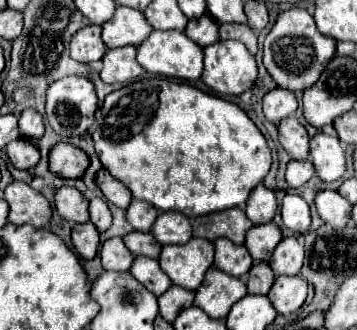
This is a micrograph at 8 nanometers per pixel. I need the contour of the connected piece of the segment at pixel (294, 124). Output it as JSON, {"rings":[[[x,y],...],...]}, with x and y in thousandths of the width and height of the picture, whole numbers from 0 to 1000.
{"rings":[[[807,352],[801,364],[784,370],[779,382],[784,400],[784,436],[796,442],[796,455],[812,467],[818,485],[857,485],[863,479],[863,400],[857,388],[824,358]]]}

